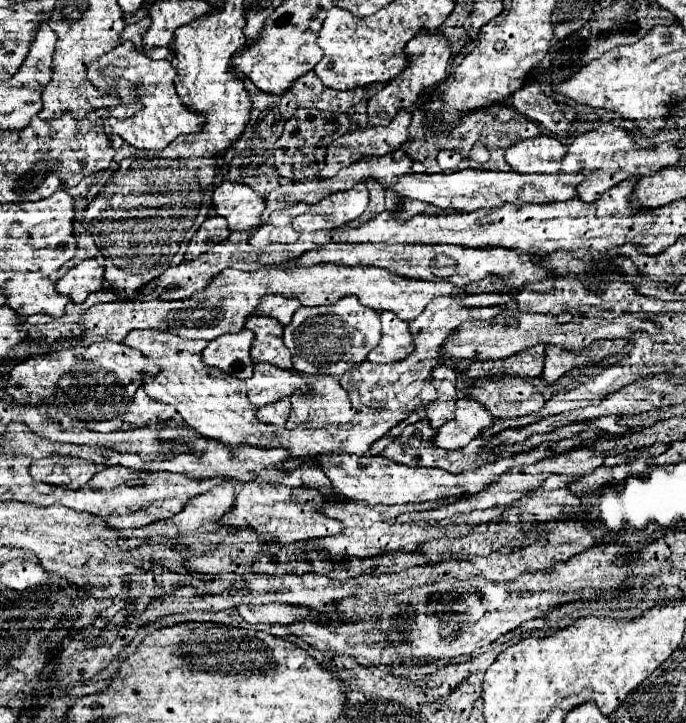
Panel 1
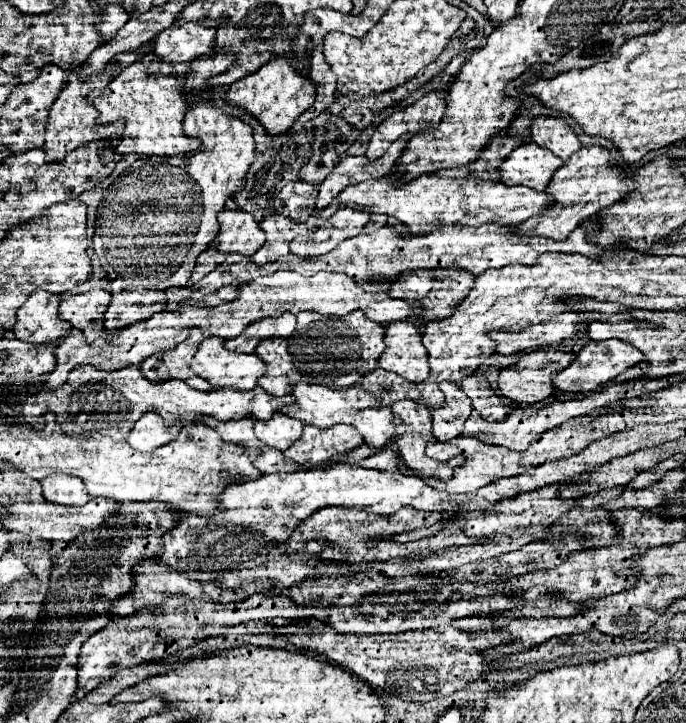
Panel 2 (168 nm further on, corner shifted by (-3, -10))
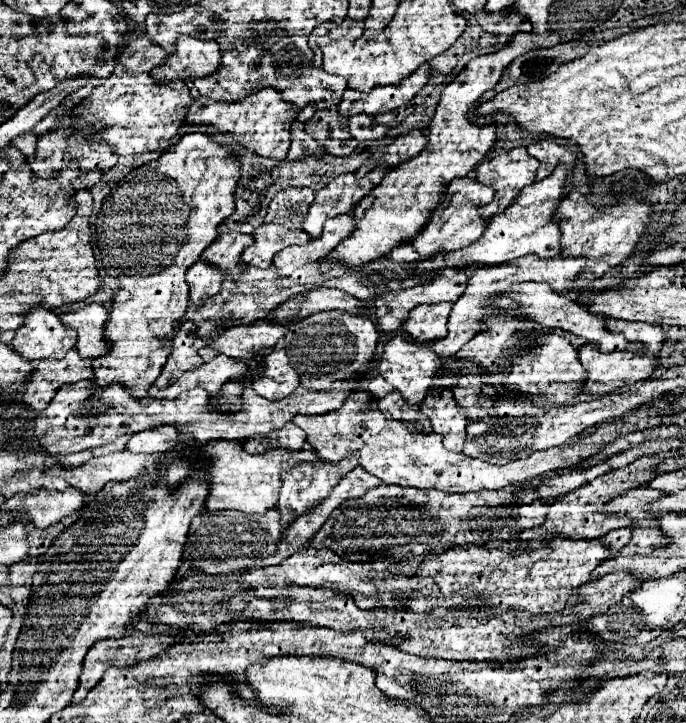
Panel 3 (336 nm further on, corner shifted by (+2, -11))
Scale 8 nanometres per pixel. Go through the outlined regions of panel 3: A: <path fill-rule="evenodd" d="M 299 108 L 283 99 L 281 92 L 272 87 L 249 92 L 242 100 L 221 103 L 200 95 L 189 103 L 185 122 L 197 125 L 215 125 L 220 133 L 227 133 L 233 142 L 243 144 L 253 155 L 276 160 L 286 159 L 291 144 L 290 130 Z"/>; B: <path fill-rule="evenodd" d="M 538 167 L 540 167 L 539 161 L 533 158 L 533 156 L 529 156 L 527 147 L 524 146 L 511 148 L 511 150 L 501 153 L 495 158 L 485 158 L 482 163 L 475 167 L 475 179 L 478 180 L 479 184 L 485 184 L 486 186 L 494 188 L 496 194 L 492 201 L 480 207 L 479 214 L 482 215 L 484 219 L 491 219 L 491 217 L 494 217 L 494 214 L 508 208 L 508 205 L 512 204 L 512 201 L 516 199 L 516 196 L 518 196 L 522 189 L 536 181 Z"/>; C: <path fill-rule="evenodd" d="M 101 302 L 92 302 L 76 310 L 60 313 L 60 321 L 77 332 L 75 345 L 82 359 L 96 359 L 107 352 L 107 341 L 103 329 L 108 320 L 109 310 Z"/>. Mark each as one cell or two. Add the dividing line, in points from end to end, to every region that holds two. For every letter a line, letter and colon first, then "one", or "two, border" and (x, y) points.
A: one
B: one
C: one

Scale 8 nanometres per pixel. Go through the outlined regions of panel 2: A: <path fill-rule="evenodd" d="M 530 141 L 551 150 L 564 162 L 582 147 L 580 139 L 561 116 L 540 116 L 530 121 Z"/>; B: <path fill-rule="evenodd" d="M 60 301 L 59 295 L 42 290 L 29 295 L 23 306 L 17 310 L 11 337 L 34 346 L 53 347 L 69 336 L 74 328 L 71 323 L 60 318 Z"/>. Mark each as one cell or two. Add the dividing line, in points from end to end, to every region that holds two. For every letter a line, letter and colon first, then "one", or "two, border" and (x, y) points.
A: one
B: one

